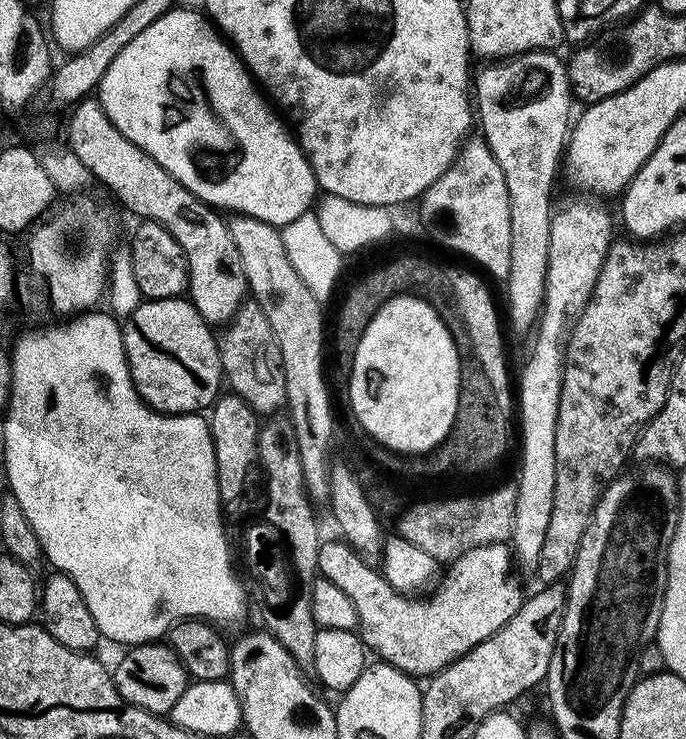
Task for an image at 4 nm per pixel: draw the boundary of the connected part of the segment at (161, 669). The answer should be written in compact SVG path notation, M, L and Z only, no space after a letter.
M149 642L129 647L128 652L114 667L114 679L118 694L128 704L142 706L142 710L150 710L155 716L171 713L174 702L182 698L188 688L190 677L180 659L164 642Z

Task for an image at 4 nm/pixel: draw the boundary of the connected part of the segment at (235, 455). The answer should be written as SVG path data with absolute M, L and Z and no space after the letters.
M233 392L219 395L208 414L211 442L215 452L215 472L221 505L234 507L242 496L251 468L258 460L257 434L260 433L260 420L257 413L245 400Z

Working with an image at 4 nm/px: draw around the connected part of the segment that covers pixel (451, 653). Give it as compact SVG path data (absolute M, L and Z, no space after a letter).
M340 538L335 539L325 539L321 543L318 550L319 575L334 582L334 586L338 586L338 590L342 590L342 594L354 602L358 635L365 649L369 653L377 652L380 655L377 657L383 663L392 664L399 672L405 672L413 678L431 678L453 660L465 656L471 648L502 630L502 626L506 626L506 622L518 614L526 599L526 592L520 589L520 580L516 577L511 547L507 543L483 544L462 553L457 560L447 565L448 573L440 589L429 600L420 600L424 598L409 598L405 593L396 591L384 575L377 569L375 572L373 565L354 551L351 544Z

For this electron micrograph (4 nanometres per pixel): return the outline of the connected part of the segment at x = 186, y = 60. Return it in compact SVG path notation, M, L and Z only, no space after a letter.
M177 6L172 11L162 14L162 18L158 18L158 22L150 22L150 26L146 26L146 30L142 30L142 34L138 34L138 38L134 38L134 42L130 42L130 46L126 46L122 50L122 54L118 54L118 58L114 58L114 62L110 62L110 70L106 70L106 74L102 74L98 99L101 108L110 118L110 122L115 128L122 130L122 134L126 134L126 138L130 138L130 142L134 142L134 146L146 150L146 154L150 154L150 158L154 158L154 162L158 162L158 166L162 166L162 170L166 170L174 179L182 182L182 186L186 190L190 190L190 194L194 194L202 202L212 205L217 210L223 210L228 214L258 218L267 224L283 226L294 222L302 213L309 211L317 199L316 179L310 162L304 157L304 151L300 149L297 137L289 129L289 133L284 129L285 121L279 115L276 117L272 113L273 105L262 95L252 73L240 59L239 52L233 49L231 43L221 35L216 25L203 11L195 12L192 8Z

